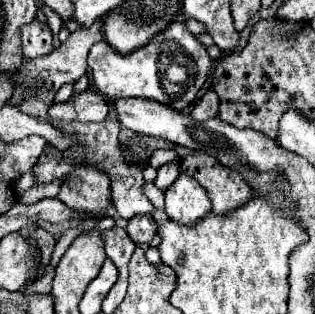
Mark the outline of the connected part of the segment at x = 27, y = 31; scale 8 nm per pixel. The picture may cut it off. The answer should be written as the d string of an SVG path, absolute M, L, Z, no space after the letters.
M34 20L20 30L22 38L22 56L24 58L40 58L52 52L52 30L46 22Z

